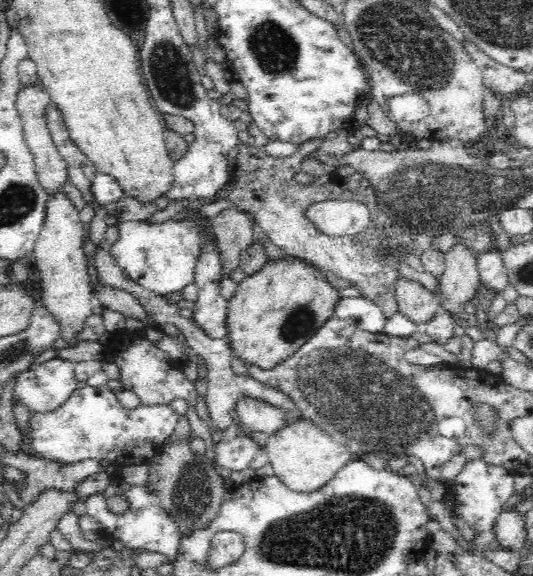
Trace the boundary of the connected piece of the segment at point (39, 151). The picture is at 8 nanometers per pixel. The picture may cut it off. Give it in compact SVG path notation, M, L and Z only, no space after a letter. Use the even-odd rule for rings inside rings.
M42 87L22 89L16 99L16 108L24 127L25 145L27 145L29 153L33 155L38 181L43 190L51 197L57 196L59 192L63 192L63 184L67 184L70 180L69 171L67 171L67 162L61 157L59 151L57 151L56 145L51 139L51 133L47 129L47 122L45 122L45 108L50 103L51 99L49 99L47 92Z

